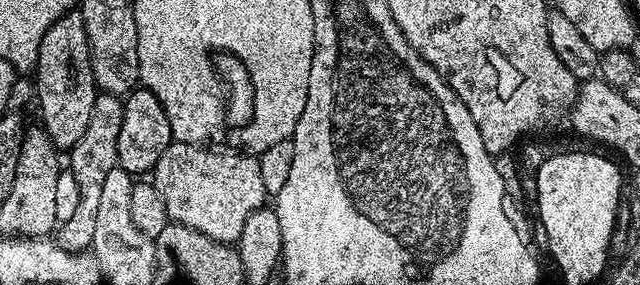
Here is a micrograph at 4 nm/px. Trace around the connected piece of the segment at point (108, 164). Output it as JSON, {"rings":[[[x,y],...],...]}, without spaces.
{"rings":[[[99,92],[92,103],[92,115],[80,143],[68,150],[70,165],[68,171],[76,175],[76,184],[80,186],[80,203],[67,221],[61,222],[56,229],[56,244],[69,253],[81,253],[90,249],[92,235],[96,235],[96,211],[100,204],[100,191],[104,187],[104,178],[118,164],[116,139],[120,139],[120,127],[124,120],[123,98],[117,93]]]}

